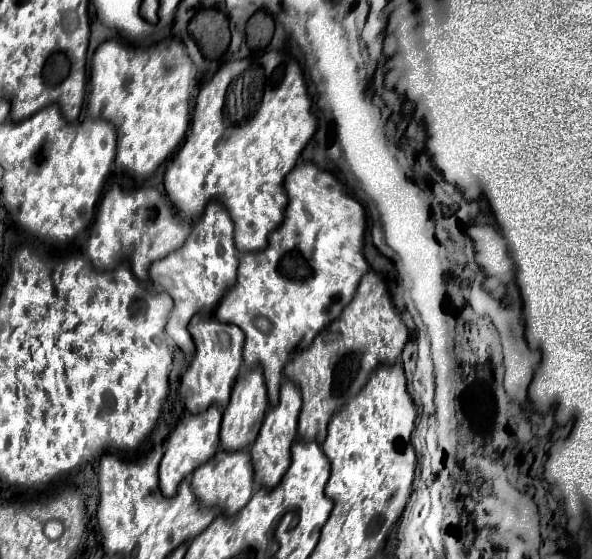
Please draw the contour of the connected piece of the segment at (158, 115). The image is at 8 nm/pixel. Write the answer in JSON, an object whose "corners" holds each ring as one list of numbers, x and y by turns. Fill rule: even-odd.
{"corners":[[117,39,105,41,97,47,91,59,91,93,87,101,87,111,95,119,105,119,117,129,117,157,115,165,121,169,131,169,141,177,149,177,157,167,167,161,183,141,189,127,189,97,193,89,197,69,189,59,183,43,169,39,155,47,141,51,133,49]]}

